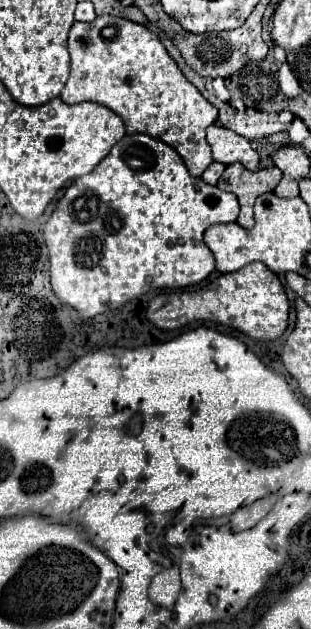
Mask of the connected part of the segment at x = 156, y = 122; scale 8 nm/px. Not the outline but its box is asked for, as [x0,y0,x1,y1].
[61,16,217,176]

